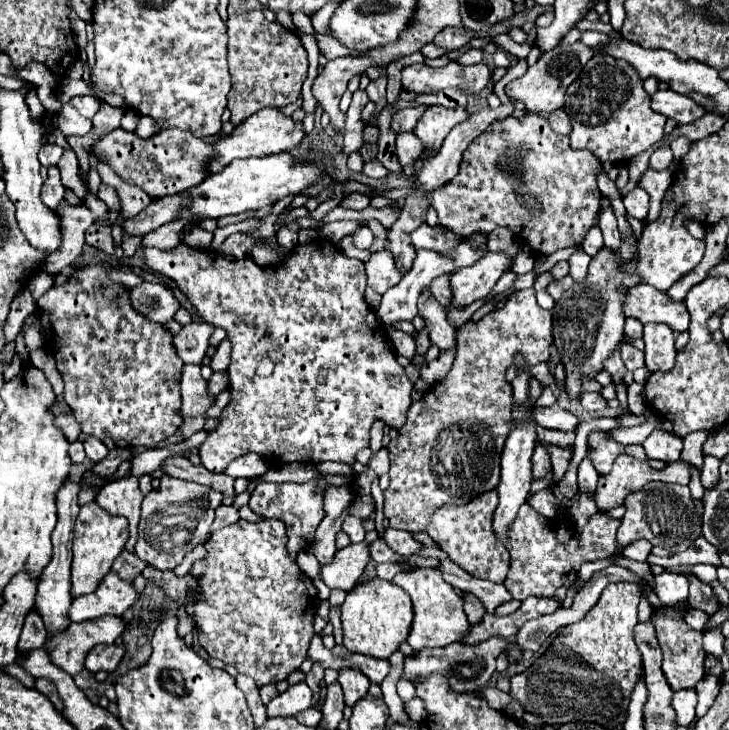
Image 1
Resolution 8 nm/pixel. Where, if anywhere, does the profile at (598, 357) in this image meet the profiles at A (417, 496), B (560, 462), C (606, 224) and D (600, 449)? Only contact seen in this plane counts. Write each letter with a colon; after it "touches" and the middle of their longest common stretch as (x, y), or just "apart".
A: touches (552, 327)
B: apart
C: touches (612, 249)
D: apart

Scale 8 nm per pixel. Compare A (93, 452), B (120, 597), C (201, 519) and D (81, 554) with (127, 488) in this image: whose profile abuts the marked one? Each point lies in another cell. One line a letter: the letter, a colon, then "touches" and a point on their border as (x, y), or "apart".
A: apart
B: apart
C: touches (138, 523)
D: touches (116, 514)

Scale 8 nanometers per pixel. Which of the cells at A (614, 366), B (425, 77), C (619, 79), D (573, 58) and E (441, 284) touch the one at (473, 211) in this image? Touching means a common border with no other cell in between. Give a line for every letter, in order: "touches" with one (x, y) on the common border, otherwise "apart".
A: apart
B: apart
C: touches (585, 149)
D: touches (537, 113)
E: apart

